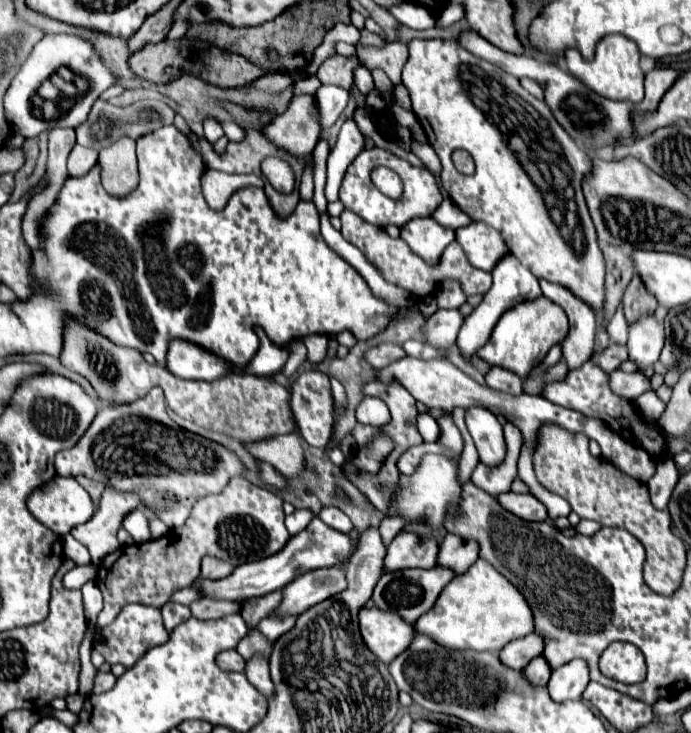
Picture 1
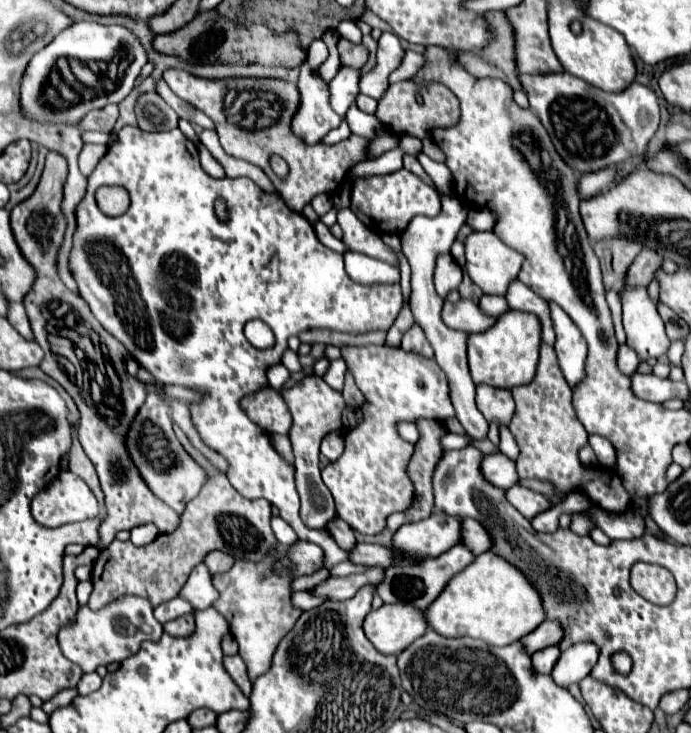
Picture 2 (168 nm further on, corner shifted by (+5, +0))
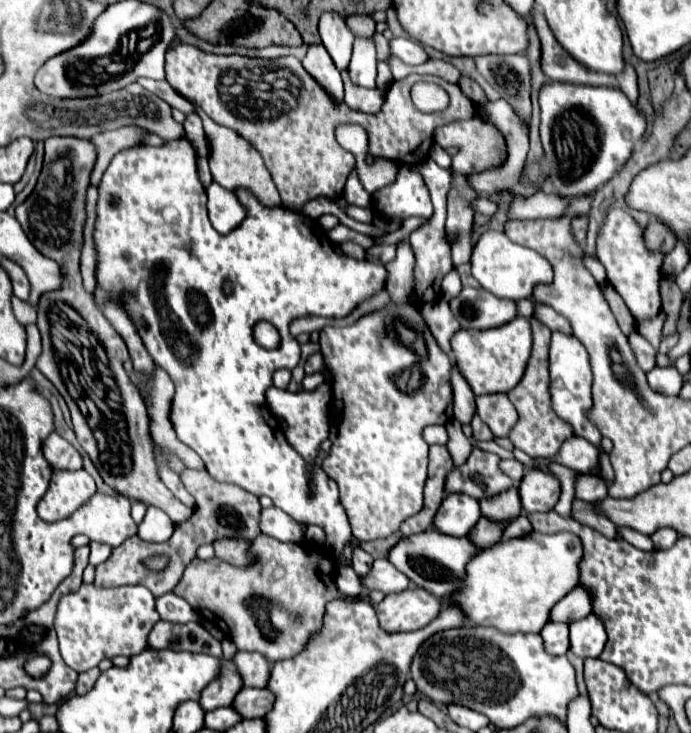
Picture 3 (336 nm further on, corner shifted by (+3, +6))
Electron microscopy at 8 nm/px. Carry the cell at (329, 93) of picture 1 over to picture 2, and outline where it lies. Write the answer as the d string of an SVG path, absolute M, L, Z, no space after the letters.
M339 69L339 73L329 81L329 105L339 113L341 117L349 109L349 105L355 101L359 93L359 71L355 69Z

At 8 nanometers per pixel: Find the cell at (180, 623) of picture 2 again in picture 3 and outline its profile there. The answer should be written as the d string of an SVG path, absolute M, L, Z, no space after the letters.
M159 621L147 637L147 647L207 653L207 655L213 655L219 659L223 657L221 655L221 643L217 639L213 639L199 623L173 625L173 623Z

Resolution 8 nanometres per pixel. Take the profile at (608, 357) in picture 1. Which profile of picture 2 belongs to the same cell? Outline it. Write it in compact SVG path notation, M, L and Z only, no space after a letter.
M621 345L619 353L617 353L617 367L619 367L619 371L623 375L631 375L631 373L635 373L637 365L639 365L639 357L635 357L635 351L629 349L627 345Z

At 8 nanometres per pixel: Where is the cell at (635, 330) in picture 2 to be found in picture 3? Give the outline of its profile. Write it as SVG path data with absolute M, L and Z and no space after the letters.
M611 209L597 233L597 259L607 269L609 285L621 295L631 315L641 319L651 319L661 311L659 285L663 279L663 257L661 251L649 251L643 239L643 227L625 211Z

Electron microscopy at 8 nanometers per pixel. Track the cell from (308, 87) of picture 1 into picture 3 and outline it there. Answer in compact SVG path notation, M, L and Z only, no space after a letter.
M325 13L319 19L319 35L329 51L331 59L339 69L345 69L351 59L351 47L353 47L353 33L347 27L345 19L337 13Z

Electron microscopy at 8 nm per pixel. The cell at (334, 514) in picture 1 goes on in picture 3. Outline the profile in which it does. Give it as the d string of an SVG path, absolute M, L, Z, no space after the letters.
M355 547L353 551L353 569L359 577L365 577L371 571L373 565L373 557L369 553L365 553L361 547Z

